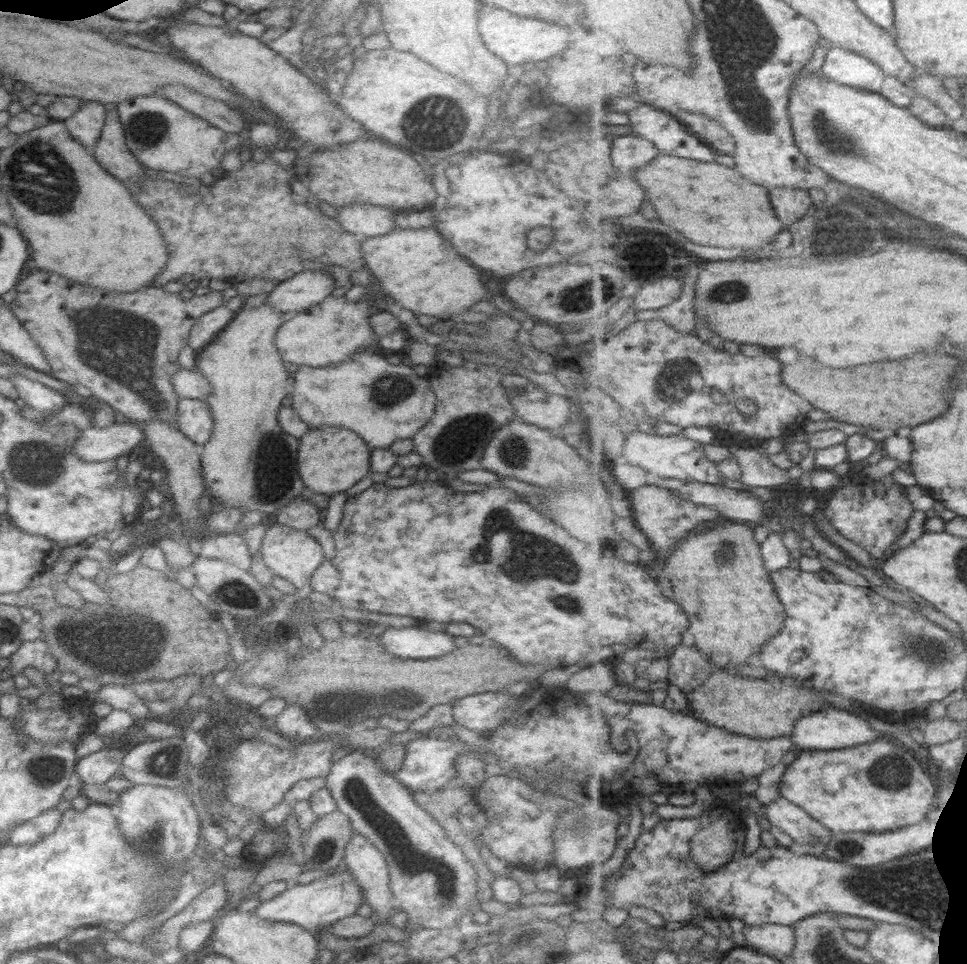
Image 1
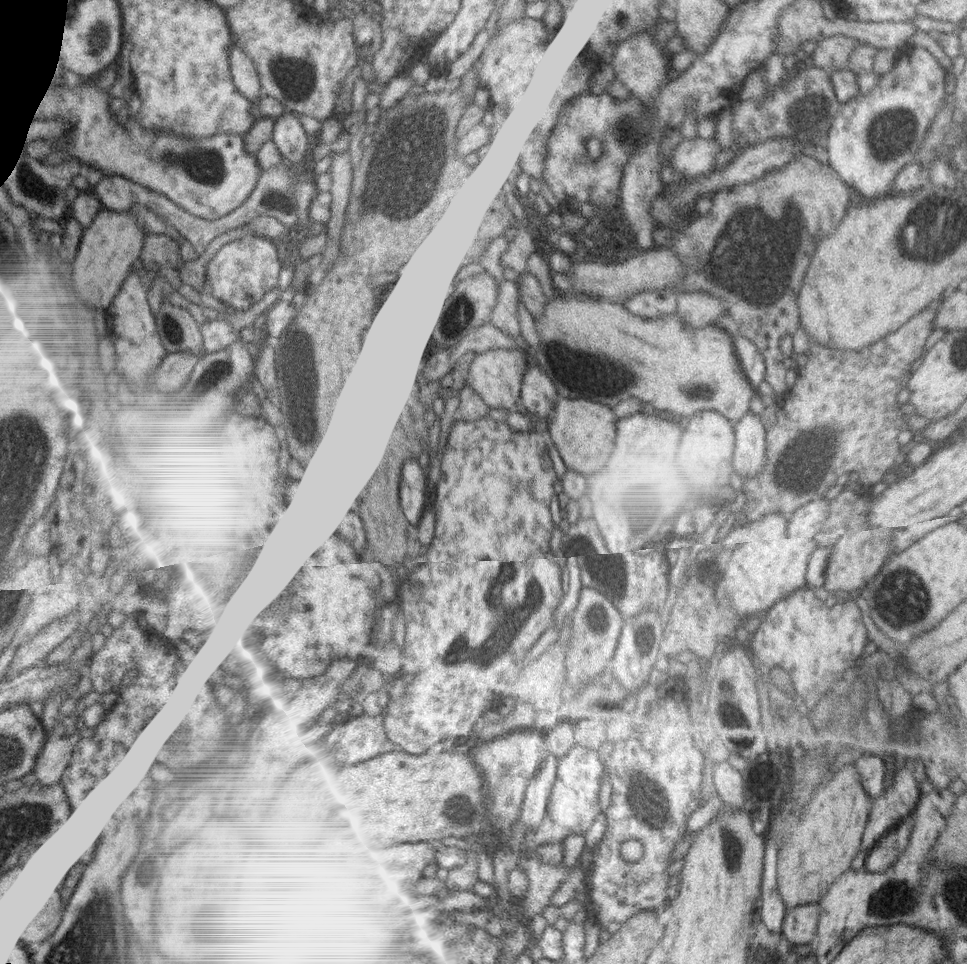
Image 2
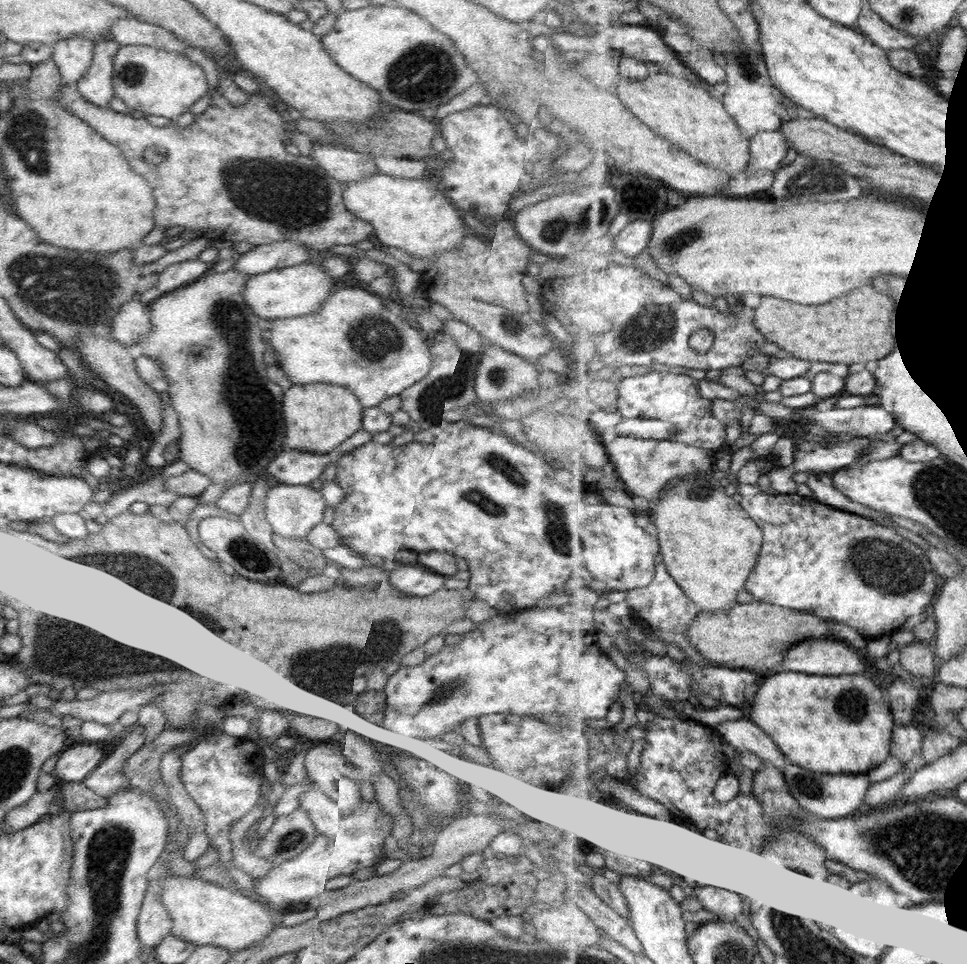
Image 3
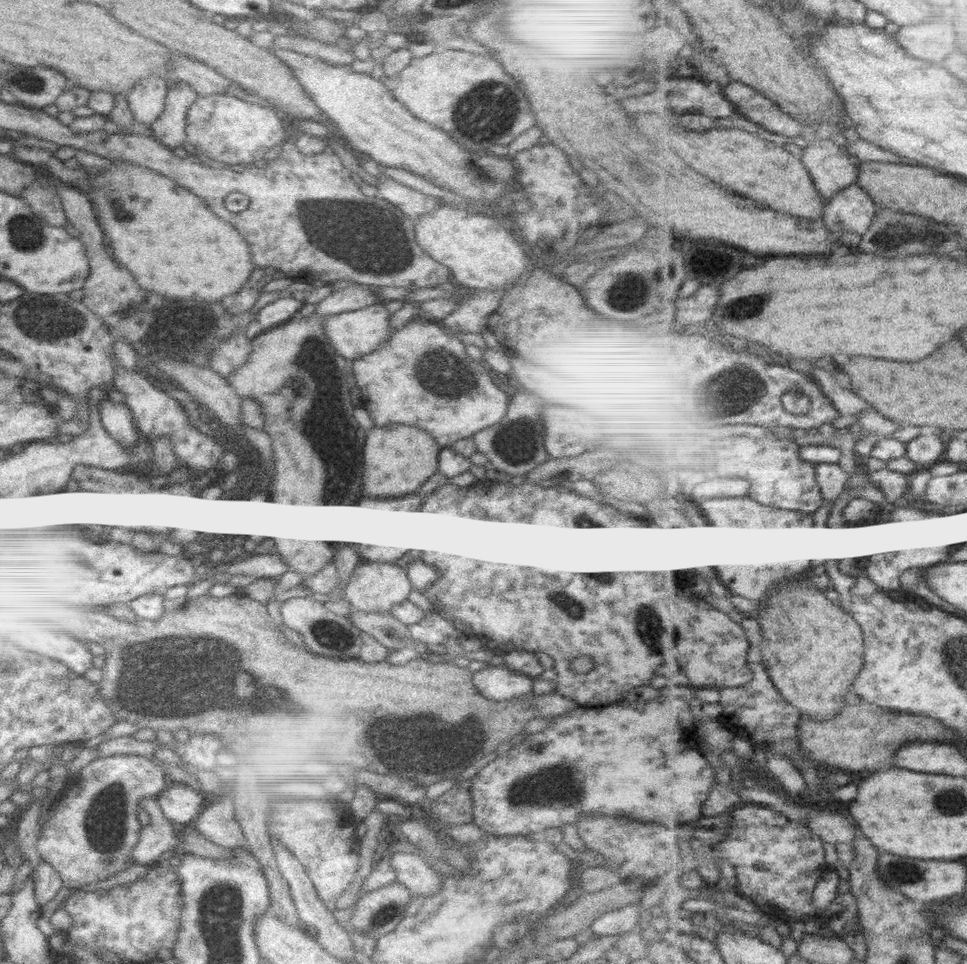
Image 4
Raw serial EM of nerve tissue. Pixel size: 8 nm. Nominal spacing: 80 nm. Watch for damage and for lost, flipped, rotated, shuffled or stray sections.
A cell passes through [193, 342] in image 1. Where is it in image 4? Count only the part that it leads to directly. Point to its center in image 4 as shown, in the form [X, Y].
[280, 312]

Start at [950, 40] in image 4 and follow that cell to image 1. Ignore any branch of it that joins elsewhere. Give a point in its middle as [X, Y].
[846, 67]

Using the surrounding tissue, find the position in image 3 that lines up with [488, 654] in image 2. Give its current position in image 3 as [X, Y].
[550, 507]

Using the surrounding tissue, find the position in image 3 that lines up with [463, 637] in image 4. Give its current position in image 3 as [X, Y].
[377, 562]

